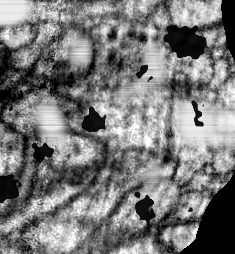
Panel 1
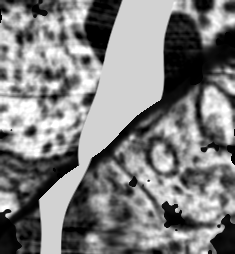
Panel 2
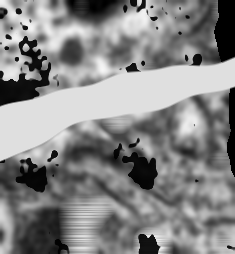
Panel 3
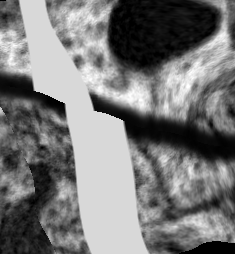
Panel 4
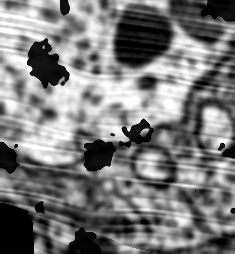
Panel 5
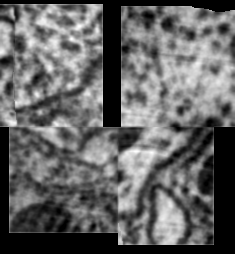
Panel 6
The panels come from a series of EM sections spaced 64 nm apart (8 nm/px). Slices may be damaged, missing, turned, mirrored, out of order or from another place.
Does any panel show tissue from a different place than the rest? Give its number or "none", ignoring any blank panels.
1

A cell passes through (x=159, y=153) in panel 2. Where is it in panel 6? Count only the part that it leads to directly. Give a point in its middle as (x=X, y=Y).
(x=3, y=41)

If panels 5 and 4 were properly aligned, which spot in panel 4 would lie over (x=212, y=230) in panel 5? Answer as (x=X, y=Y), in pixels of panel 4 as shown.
(x=218, y=167)

